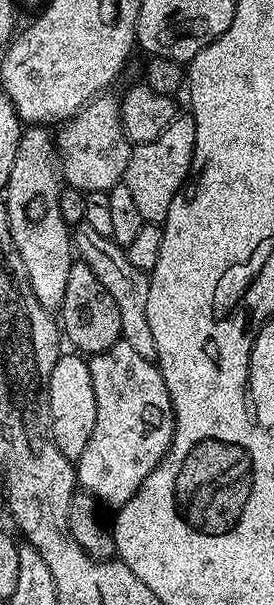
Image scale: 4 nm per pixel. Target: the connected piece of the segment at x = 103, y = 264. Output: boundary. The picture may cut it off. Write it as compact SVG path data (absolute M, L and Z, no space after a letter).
M86 224L80 225L73 234L73 246L78 257L89 268L93 268L93 276L105 284L109 296L117 300L117 312L121 316L122 341L129 344L129 348L136 350L139 355L154 359L157 344L153 341L153 332L149 328L147 315L147 301L149 300L150 277L144 271L138 270L127 259L127 251L118 246L111 238L93 232Z

